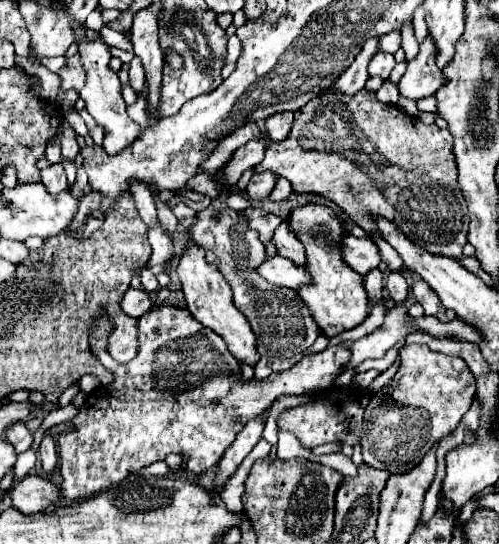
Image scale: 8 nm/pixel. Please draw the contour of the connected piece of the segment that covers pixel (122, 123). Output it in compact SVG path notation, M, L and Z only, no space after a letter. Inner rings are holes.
M71 21L71 31L75 35L75 41L79 43L79 57L85 69L85 87L81 89L81 99L87 103L87 111L89 115L105 129L105 139L103 139L103 149L109 155L117 155L123 149L127 149L139 135L141 135L141 127L127 115L127 105L121 97L121 81L117 77L117 73L109 67L111 61L111 47L99 37L95 39L87 39L87 25L81 21Z

